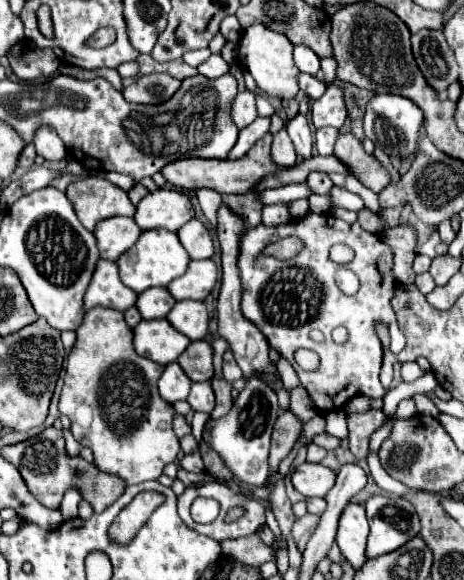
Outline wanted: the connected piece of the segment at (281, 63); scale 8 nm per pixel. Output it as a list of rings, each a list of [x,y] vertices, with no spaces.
[[[251,25],[243,31],[238,47],[238,60],[241,65],[253,75],[259,89],[265,91],[269,97],[279,99],[293,99],[299,93],[299,69],[293,61],[293,45],[281,33],[267,29],[265,25]]]

